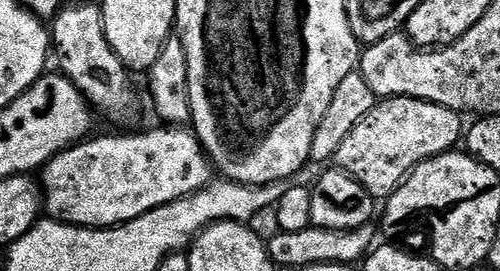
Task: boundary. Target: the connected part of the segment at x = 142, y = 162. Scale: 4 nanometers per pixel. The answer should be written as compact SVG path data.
M187 127L159 128L163 129L127 133L124 137L92 136L48 161L41 170L41 201L46 216L52 221L62 221L65 225L80 225L82 229L114 229L157 207L193 195L211 184L213 166L194 132Z

